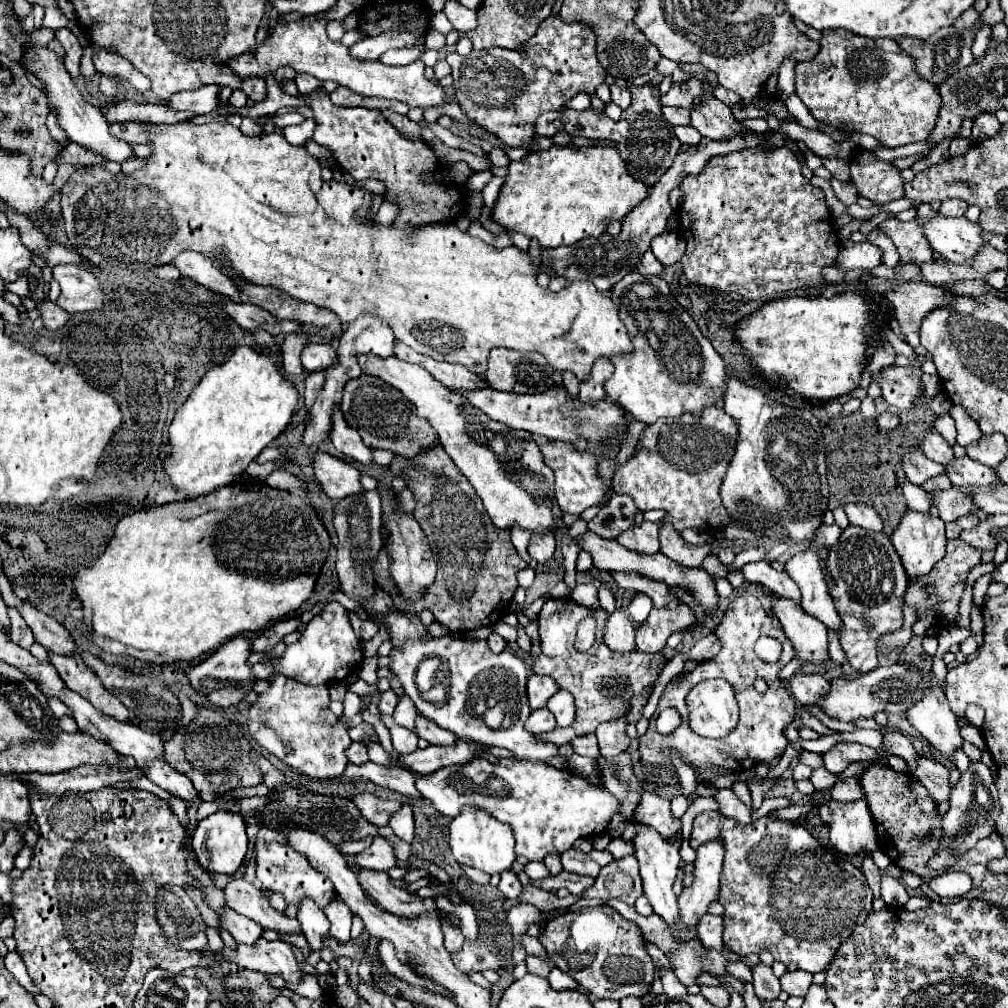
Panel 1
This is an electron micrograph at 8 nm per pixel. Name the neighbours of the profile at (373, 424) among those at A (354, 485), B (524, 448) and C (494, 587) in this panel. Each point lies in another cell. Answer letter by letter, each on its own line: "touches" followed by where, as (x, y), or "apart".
A: apart
B: touches (409, 400)
C: touches (417, 455)

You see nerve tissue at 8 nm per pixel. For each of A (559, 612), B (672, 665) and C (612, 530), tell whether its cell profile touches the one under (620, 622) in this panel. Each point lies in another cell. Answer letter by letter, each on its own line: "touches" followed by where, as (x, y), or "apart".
A: touches (605, 641)
B: apart
C: apart

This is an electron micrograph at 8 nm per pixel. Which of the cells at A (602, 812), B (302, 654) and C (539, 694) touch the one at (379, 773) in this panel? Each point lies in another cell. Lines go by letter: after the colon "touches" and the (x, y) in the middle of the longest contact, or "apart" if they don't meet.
A: touches (416, 788)
B: apart
C: apart

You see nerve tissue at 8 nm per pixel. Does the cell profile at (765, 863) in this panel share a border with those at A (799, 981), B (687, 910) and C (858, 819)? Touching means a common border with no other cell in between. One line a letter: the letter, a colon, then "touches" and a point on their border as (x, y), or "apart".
A: touches (801, 970)
B: touches (722, 862)
C: touches (839, 853)

